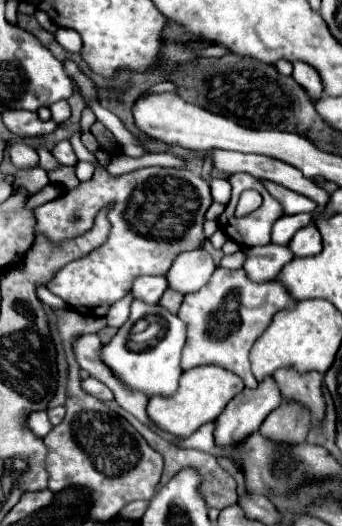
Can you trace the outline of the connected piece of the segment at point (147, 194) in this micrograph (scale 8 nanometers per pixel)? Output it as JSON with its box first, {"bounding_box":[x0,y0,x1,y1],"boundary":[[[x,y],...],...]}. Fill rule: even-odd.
{"bounding_box":[34,165,210,317],"boundary":[[[96,165],[90,181],[80,183],[76,189],[66,191],[54,201],[34,209],[36,237],[44,235],[50,243],[60,245],[66,241],[66,233],[84,235],[88,229],[92,229],[94,217],[104,207],[110,207],[108,221],[112,227],[102,247],[96,247],[86,257],[64,265],[46,287],[70,309],[90,317],[104,317],[98,315],[98,307],[108,307],[122,299],[128,293],[134,277],[164,275],[178,253],[192,251],[202,245],[202,223],[210,205],[210,187],[192,169],[146,167],[124,175],[110,175],[102,165]],[[174,225],[182,227],[180,237],[172,235]],[[166,233],[170,233],[170,237],[166,237]]]}

